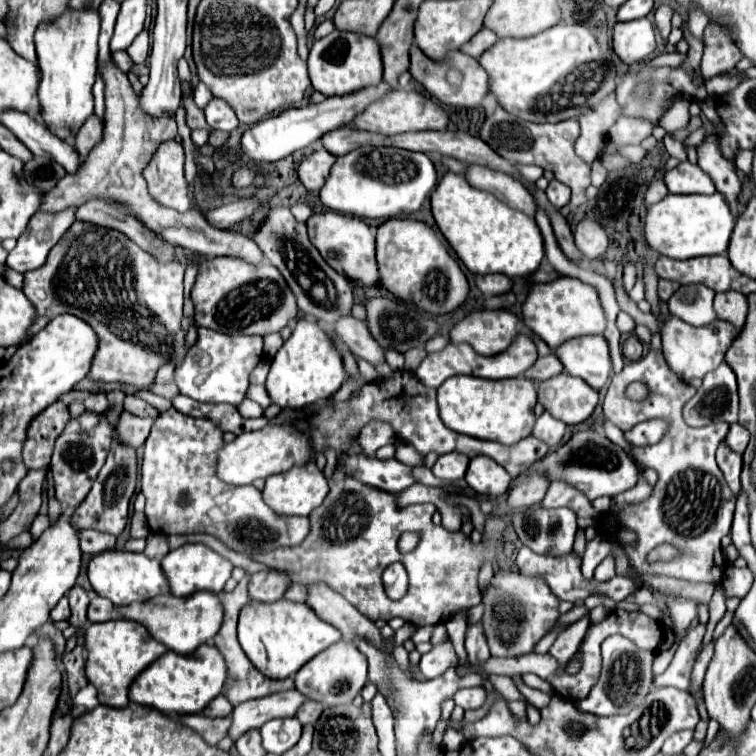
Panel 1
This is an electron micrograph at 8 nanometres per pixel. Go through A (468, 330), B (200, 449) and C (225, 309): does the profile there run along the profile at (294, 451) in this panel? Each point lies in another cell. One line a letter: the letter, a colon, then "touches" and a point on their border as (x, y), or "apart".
A: apart
B: touches (223, 480)
C: apart

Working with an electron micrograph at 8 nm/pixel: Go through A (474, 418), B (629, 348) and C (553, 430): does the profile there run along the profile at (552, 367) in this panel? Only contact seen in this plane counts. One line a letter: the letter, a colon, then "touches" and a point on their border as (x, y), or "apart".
A: touches (529, 378)
B: apart
C: apart

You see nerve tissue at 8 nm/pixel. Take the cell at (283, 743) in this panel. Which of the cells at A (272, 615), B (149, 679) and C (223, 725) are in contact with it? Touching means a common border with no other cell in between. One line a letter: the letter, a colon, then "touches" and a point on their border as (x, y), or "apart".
A: apart
B: apart
C: apart

